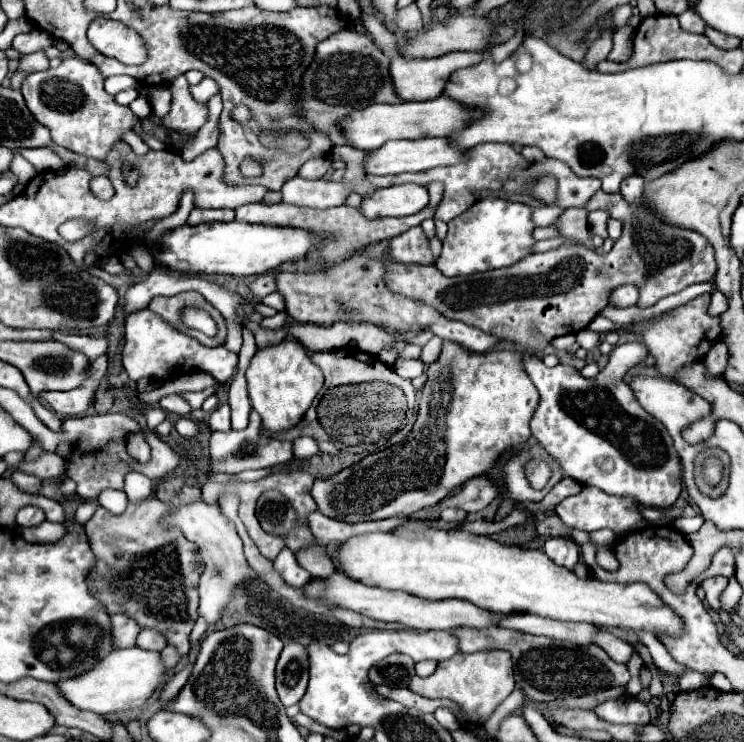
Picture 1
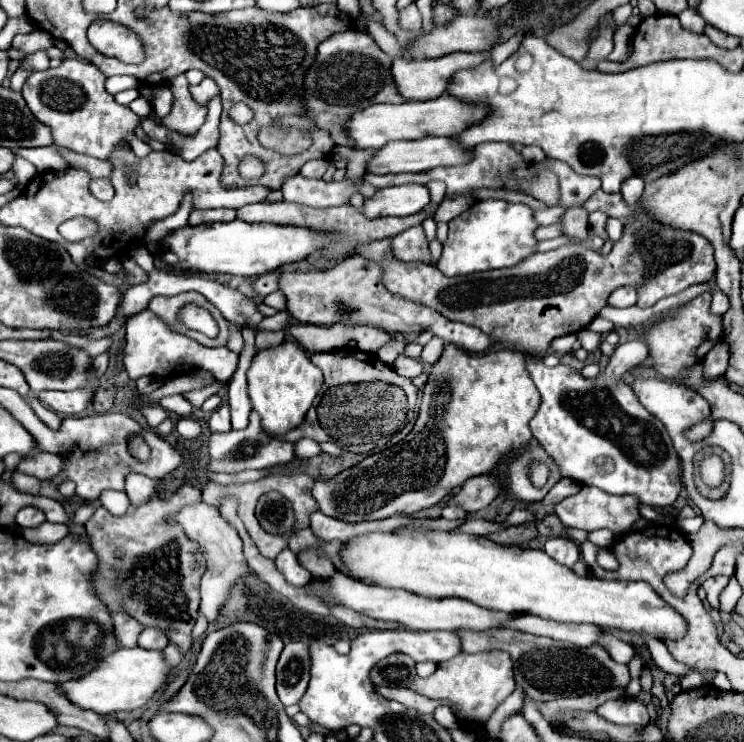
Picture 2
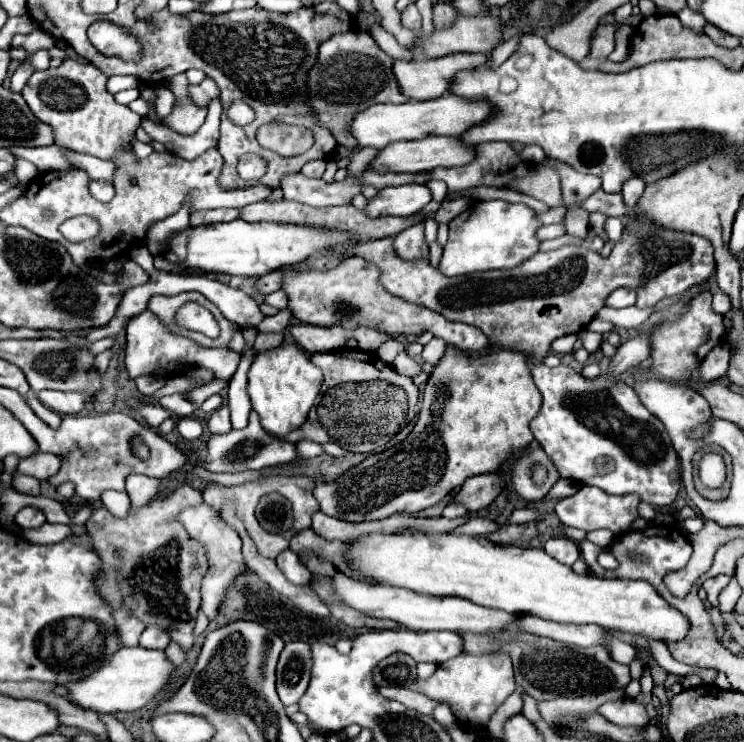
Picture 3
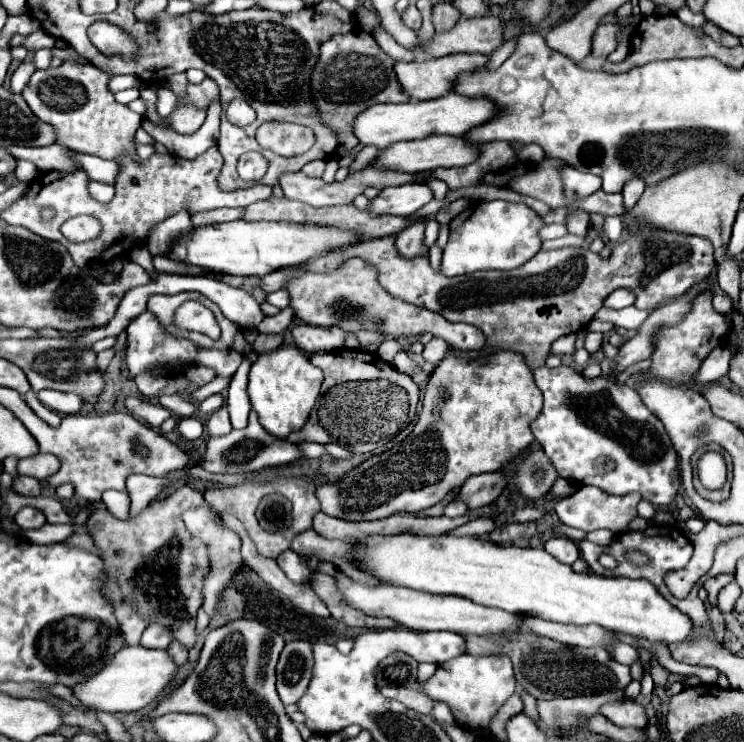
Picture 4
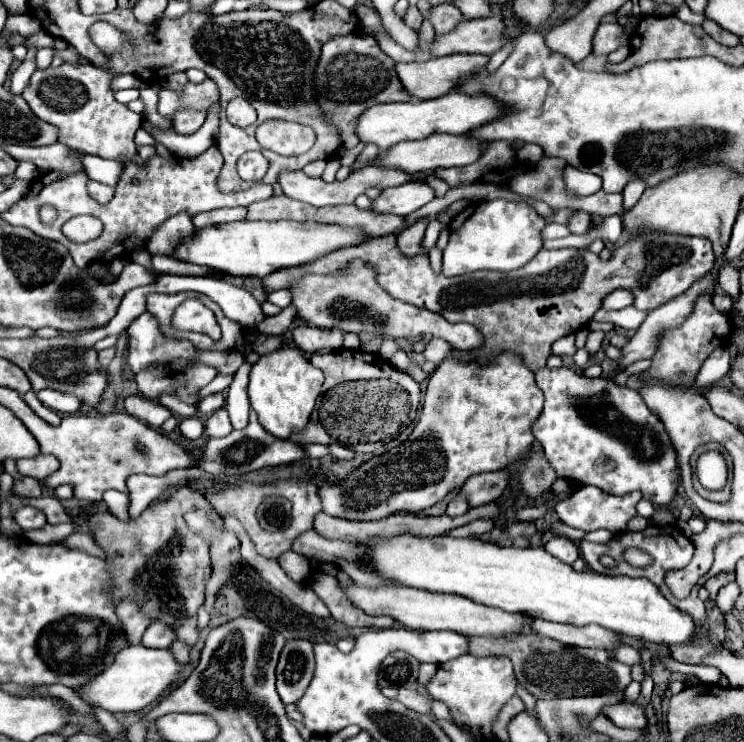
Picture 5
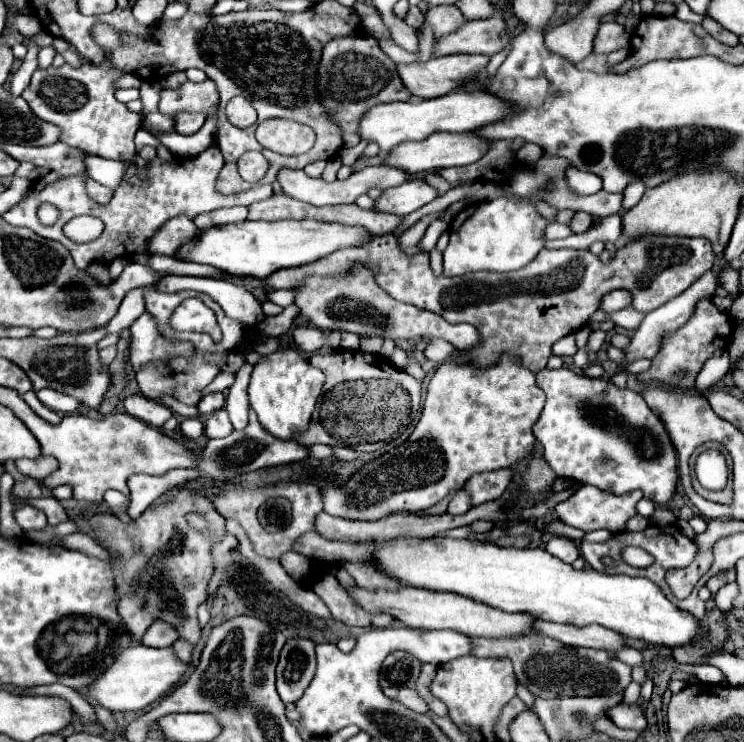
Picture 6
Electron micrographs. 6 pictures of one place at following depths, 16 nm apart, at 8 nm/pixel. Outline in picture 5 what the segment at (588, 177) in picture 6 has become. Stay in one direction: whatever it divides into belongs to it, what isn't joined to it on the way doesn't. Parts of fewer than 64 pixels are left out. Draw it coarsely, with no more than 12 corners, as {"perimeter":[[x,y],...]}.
{"perimeter":[[572,166],[564,170],[564,182],[574,196],[588,196],[602,188],[596,174]]}

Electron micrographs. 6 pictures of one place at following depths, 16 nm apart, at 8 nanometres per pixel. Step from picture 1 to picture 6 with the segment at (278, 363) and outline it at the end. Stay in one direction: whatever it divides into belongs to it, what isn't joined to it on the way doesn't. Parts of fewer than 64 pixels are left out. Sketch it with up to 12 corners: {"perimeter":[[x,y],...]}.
{"perimeter":[[298,350],[254,366],[248,400],[278,440],[308,430],[326,376]]}

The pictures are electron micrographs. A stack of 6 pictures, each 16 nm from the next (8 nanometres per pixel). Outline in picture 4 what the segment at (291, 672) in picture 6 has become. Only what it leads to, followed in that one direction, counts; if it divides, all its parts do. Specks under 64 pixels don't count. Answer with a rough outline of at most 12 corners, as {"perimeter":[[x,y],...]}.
{"perimeter":[[292,640],[276,668],[284,704],[306,692],[314,668],[312,644]]}

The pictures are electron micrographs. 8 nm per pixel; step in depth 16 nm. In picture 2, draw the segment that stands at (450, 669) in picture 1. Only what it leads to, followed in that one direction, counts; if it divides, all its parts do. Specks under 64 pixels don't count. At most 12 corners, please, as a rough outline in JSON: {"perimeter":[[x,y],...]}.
{"perimeter":[[506,652],[458,654],[412,690],[486,724],[514,692]]}

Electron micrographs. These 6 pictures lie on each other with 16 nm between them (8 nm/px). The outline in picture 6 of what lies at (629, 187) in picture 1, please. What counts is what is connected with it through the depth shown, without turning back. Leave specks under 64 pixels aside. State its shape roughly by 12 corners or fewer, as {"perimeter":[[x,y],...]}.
{"perimeter":[[640,182],[630,184],[624,190],[622,212],[640,202],[644,190],[644,184]]}

